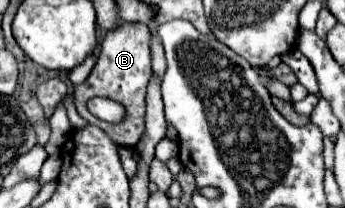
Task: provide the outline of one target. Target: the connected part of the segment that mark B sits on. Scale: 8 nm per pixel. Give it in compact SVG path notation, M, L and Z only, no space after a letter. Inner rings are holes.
M124 23L106 33L100 53L96 59L96 65L88 79L82 85L74 87L74 99L76 99L76 109L82 119L86 119L90 125L100 127L112 141L116 141L122 147L132 149L138 139L144 133L144 97L146 97L146 85L150 81L152 73L152 59L150 59L150 29L142 23ZM90 97L106 97L116 103L120 103L126 109L126 115L120 123L102 123L102 119L94 117L86 109L86 101Z

